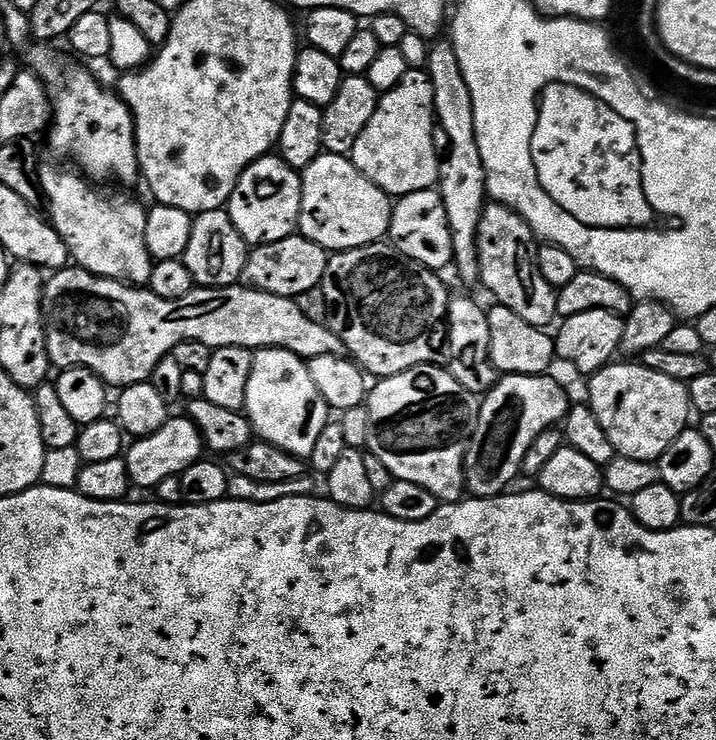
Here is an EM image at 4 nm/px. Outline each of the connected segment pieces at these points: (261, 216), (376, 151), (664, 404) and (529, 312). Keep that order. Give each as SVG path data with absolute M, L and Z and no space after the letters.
M276 154L263 156L244 169L238 186L234 186L234 194L228 199L226 211L249 246L278 242L297 231L303 185L301 173Z
M409 70L394 90L381 95L374 118L370 118L358 142L354 142L350 159L356 169L370 178L370 182L393 198L436 188L442 163L441 153L436 153L437 132L432 80L427 71Z
M613 362L601 372L591 373L587 403L594 410L610 446L617 456L631 460L659 461L662 453L689 427L688 415L694 409L688 397L688 385L680 380L666 378L658 370L650 370L640 362Z
M495 202L485 207L478 230L479 283L492 291L496 304L514 310L514 314L518 314L518 318L526 318L530 326L547 329L548 323L557 319L557 289L552 288L550 282L542 278L542 270L538 270L537 247L538 241L531 226L514 210Z

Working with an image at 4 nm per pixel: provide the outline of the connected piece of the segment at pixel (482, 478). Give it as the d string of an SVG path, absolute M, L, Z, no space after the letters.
M505 375L483 397L478 426L464 459L464 482L473 497L491 498L507 493L508 483L521 475L526 450L534 446L538 434L557 427L567 416L570 399L563 386L550 377Z

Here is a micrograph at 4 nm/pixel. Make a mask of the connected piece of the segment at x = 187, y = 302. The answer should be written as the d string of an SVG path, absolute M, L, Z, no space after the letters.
M69 266L53 271L47 277L44 286L44 333L46 334L46 346L48 347L48 358L53 365L57 364L57 369L66 368L89 368L94 374L98 374L98 378L103 380L105 385L111 386L116 390L128 388L131 384L143 384L151 381L152 372L158 366L158 362L162 362L164 357L171 354L174 346L178 346L178 342L190 342L197 340L212 349L229 348L230 346L238 346L239 348L251 348L259 350L262 348L285 348L287 352L292 352L300 357L301 360L307 362L318 358L322 354L334 354L335 356L348 356L346 346L342 342L342 338L338 338L338 334L334 334L328 329L327 324L319 324L318 322L310 322L310 318L306 318L306 314L302 314L302 310L298 310L295 299L287 296L275 296L274 294L266 294L260 292L256 288L247 286L233 286L231 288L201 288L193 287L190 294L186 294L186 298L178 298L177 300L167 300L166 298L158 298L158 294L154 294L147 287L133 286L122 280L107 280L101 276L95 276L87 272L85 268L77 268Z

